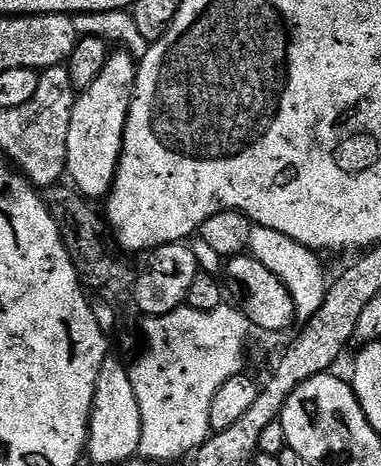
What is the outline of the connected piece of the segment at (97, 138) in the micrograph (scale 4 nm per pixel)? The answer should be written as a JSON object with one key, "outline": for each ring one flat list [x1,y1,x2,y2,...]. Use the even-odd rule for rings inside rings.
{"outline":[[110,51,107,58,107,66,103,66,99,78,87,86,85,92,80,93,71,110,71,130,67,130,67,176,72,187,76,188,82,196,90,201,97,202,102,198,108,197,109,191,113,189,113,179,117,173,117,163,121,161,121,147,125,137,125,127,129,117,129,107,133,101,133,88,137,84,137,66,138,61,133,60,129,52]]}

